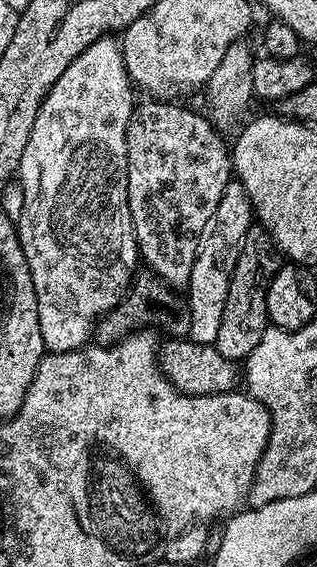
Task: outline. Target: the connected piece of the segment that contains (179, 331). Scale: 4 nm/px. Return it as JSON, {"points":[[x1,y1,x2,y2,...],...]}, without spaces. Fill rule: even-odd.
{"points":[[143,268,134,275,127,293,118,304,95,323,93,338,101,346,113,346,122,338,127,338,139,330,158,332,160,335,167,334,163,336,171,340,187,338,190,315,191,313,187,311,187,303,181,297,180,291,172,288,167,282,161,281,150,270]]}

